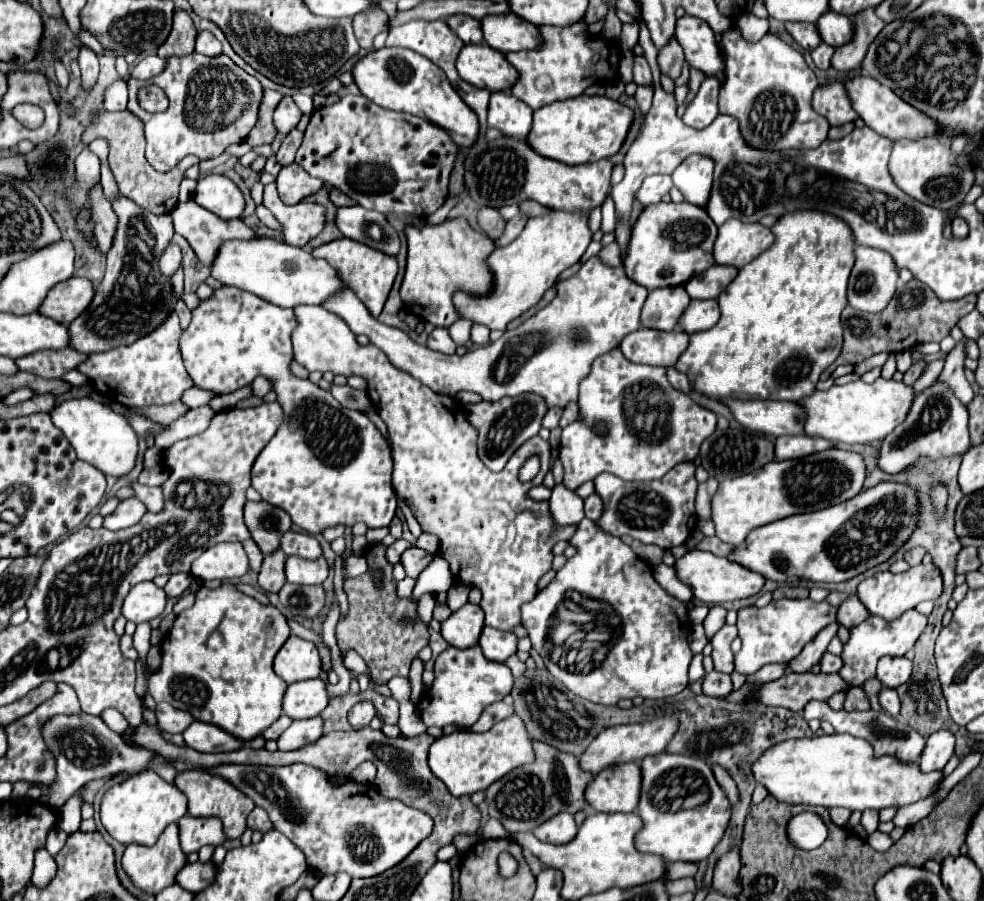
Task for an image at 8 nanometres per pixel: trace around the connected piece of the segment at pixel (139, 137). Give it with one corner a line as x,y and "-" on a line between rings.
103,111
97,115
95,123
87,129
101,129
101,137
105,137
109,141
109,167
119,185
119,193
133,199
137,205
141,205
143,209
147,209
155,215
167,215
175,209
177,197
179,197
179,183
181,183
185,171
199,163
198,157
186,156
169,173
157,173
145,159
143,123
139,123
139,117
131,115
131,111
119,111
119,113

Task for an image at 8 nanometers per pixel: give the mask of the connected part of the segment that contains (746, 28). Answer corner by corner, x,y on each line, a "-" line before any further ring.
741,13
741,15
737,17
737,21
739,21
737,25
743,29
743,31
741,31
743,37
749,39
749,41
761,39
769,30
769,18
761,19
753,13

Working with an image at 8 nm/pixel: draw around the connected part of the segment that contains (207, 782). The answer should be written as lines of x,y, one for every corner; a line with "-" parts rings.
187,769
177,773
175,777
175,785
187,795
189,799
189,815
193,817
219,817
223,821
223,831
229,839
237,839
241,837
241,833
245,831
245,819
251,811
251,807
255,807
255,803
251,799
247,799
247,795
243,795
241,791
235,791
235,787
231,783
227,783
227,779
217,777
209,771
203,769

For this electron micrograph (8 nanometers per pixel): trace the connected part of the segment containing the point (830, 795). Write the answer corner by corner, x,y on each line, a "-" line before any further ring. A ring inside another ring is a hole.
821,735
805,739
787,739
769,747
755,763
751,773
775,799
787,805
821,805
845,809
883,809
891,805
909,805
929,797
941,783
941,771
921,773
917,763
905,765
895,757
873,757
873,747
853,735

